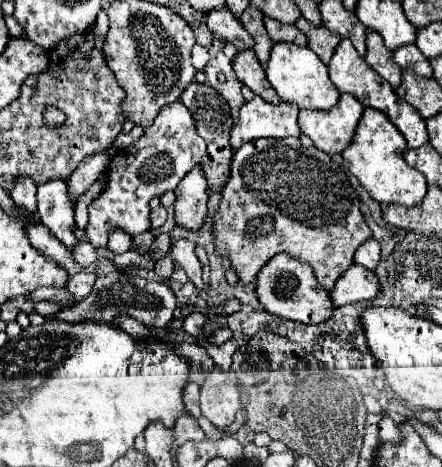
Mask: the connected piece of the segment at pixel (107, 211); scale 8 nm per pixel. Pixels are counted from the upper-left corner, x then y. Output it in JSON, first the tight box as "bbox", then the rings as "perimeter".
{"bbox":[85,102,205,248],"perimeter":[[[181,102],[165,106],[157,114],[153,126],[149,126],[135,144],[119,150],[111,158],[107,168],[107,188],[89,204],[89,224],[85,228],[89,244],[95,248],[107,246],[107,236],[113,228],[123,228],[131,236],[149,230],[149,200],[175,190],[183,176],[201,162],[205,148],[205,140],[197,134],[191,112]]]}

